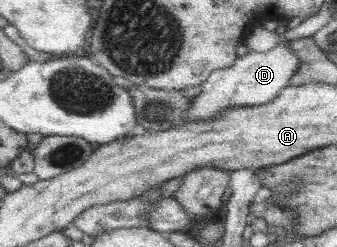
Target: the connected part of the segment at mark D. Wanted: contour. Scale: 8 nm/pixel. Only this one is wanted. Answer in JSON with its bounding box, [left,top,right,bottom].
[182,40,299,122]

